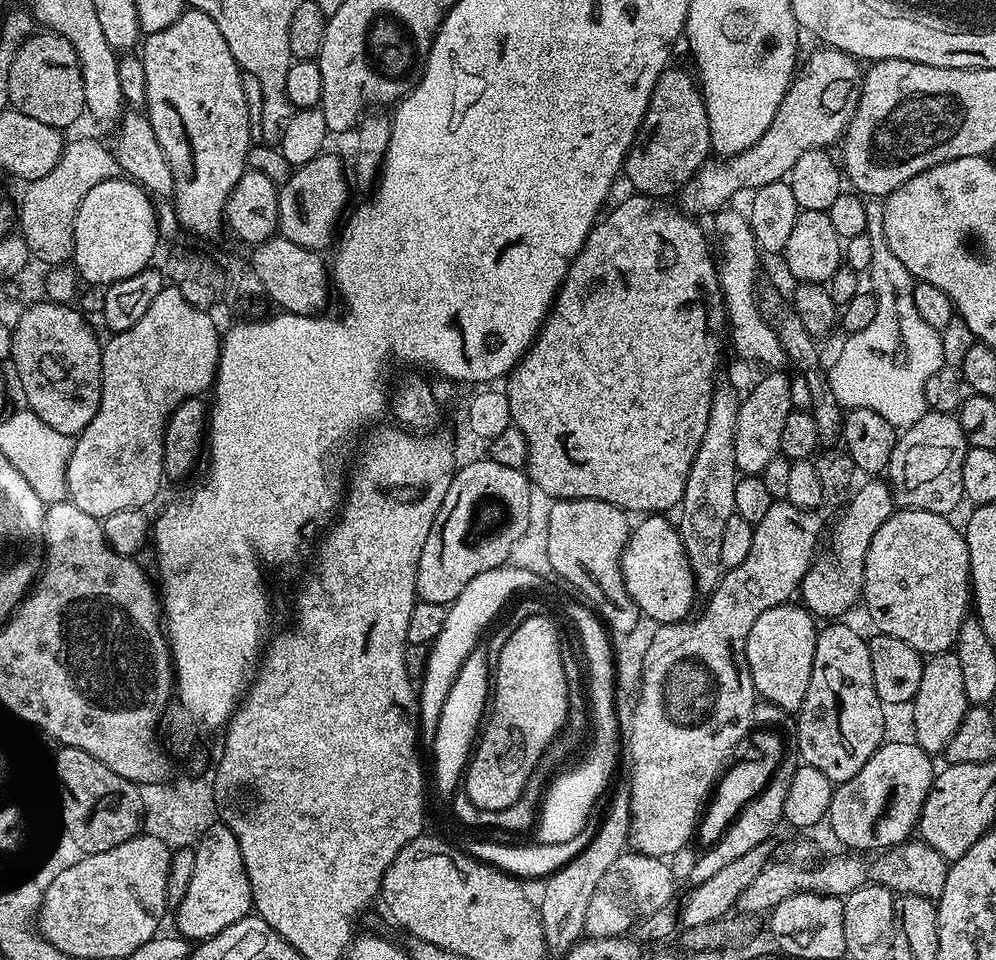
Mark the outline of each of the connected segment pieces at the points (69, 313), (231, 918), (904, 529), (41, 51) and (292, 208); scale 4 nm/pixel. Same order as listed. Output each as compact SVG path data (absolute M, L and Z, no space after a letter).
M47 298L24 310L12 330L11 363L16 363L16 372L20 375L20 384L24 387L27 407L42 422L62 430L67 436L75 437L98 414L102 398L102 340L92 333L92 328L84 312L71 303L57 304Z
M217 822L195 845L196 872L190 878L188 893L175 909L176 928L183 939L189 942L203 942L222 930L234 926L243 916L253 911L252 891L242 862L242 850L238 838L222 822Z
M901 508L893 511L866 550L864 567L863 607L868 607L875 631L881 636L899 638L925 657L955 649L958 630L970 612L970 562L964 533L951 524L948 516L939 516L926 510Z
M40 30L24 41L10 66L8 102L15 111L30 114L37 122L46 122L46 126L61 130L67 130L80 115L85 115L84 79L78 54L65 36Z
M321 154L318 158L295 169L292 177L279 185L280 226L278 232L283 239L313 250L324 250L328 243L329 245L333 243L341 227L342 217L349 207L348 182L350 184L350 180L348 176L344 177L344 168L340 162L342 163L342 160L339 155Z

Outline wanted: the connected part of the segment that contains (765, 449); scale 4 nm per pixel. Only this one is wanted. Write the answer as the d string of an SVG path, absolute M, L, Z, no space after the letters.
M764 376L740 401L736 433L734 434L734 454L736 466L741 473L760 476L772 459L780 455L782 429L786 427L786 418L794 410L792 402L791 379L784 376Z

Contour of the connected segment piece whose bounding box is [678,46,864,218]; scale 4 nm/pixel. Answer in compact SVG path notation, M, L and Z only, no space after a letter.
M820 46L817 49L817 52L809 58L808 64L801 63L799 65L796 75L792 78L792 84L782 98L782 106L778 110L770 130L766 130L766 134L762 134L762 138L758 138L758 142L754 142L754 146L750 146L750 150L746 150L742 154L709 159L693 174L690 182L686 182L680 189L678 204L689 216L693 218L711 217L720 212L728 204L727 200L731 196L738 195L743 188L755 190L762 186L770 186L770 182L784 180L792 171L794 162L798 162L798 158L802 158L802 154L806 154L806 150L811 148L831 149L833 147L831 144L835 140L837 143L848 131L848 123L854 118L856 107L860 101L860 88L864 84L861 61L857 60L855 56L847 56L845 52L839 52L836 48Z

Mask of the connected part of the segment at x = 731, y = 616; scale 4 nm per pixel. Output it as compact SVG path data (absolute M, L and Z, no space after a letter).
M787 500L773 501L770 509L766 510L765 517L754 526L754 541L753 545L750 546L749 557L740 566L725 571L718 587L707 599L706 604L708 606L704 612L696 618L685 618L678 623L657 625L648 644L646 643L643 647L641 692L634 700L636 709L632 712L632 729L629 732L627 729L626 732L626 752L632 755L632 782L630 782L632 793L632 828L630 844L636 852L659 858L671 858L675 852L689 847L693 843L694 837L697 835L697 825L700 823L705 808L708 807L717 781L724 775L730 761L736 756L734 755L736 747L743 742L748 728L751 729L753 727L752 711L756 708L758 697L756 688L753 686L753 680L750 678L749 664L746 662L746 640L749 638L750 629L754 626L754 622L758 620L759 615L766 610L773 609L776 605L787 603L799 591L800 584L811 568L816 554L816 549L814 550L814 548L822 528L822 520L818 515L820 514L817 511L800 509L800 507L792 505Z

